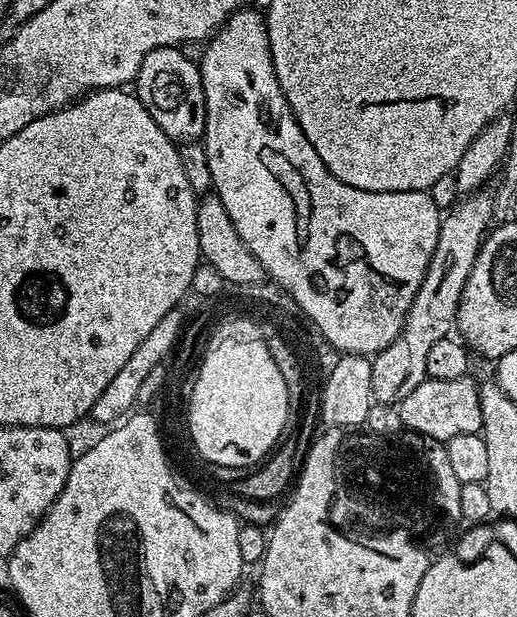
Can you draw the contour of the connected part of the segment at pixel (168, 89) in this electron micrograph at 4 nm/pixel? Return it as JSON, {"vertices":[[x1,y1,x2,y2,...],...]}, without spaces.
{"vertices":[[179,47,153,49,153,53,141,61,139,75,133,84,134,94,138,95,145,109,149,109,153,121,157,121,157,125,161,125,164,133,174,139,176,144,202,140,207,124,205,89,199,64,183,51,186,50]]}

